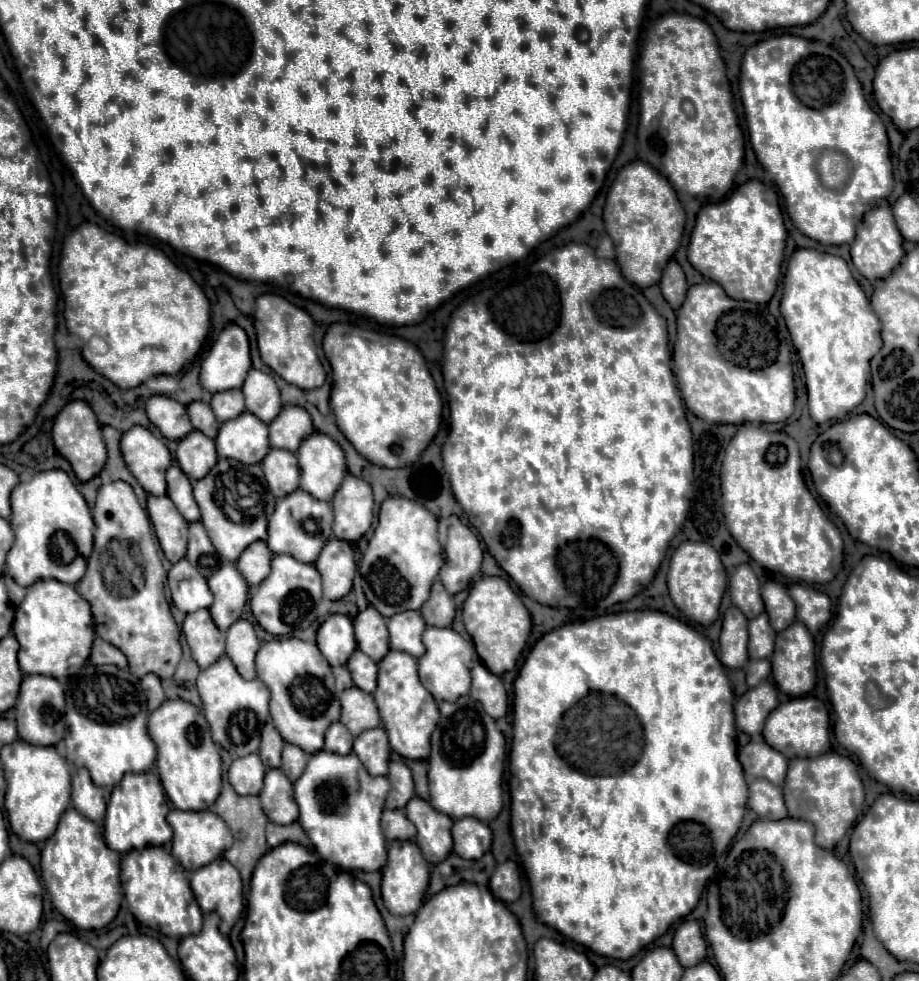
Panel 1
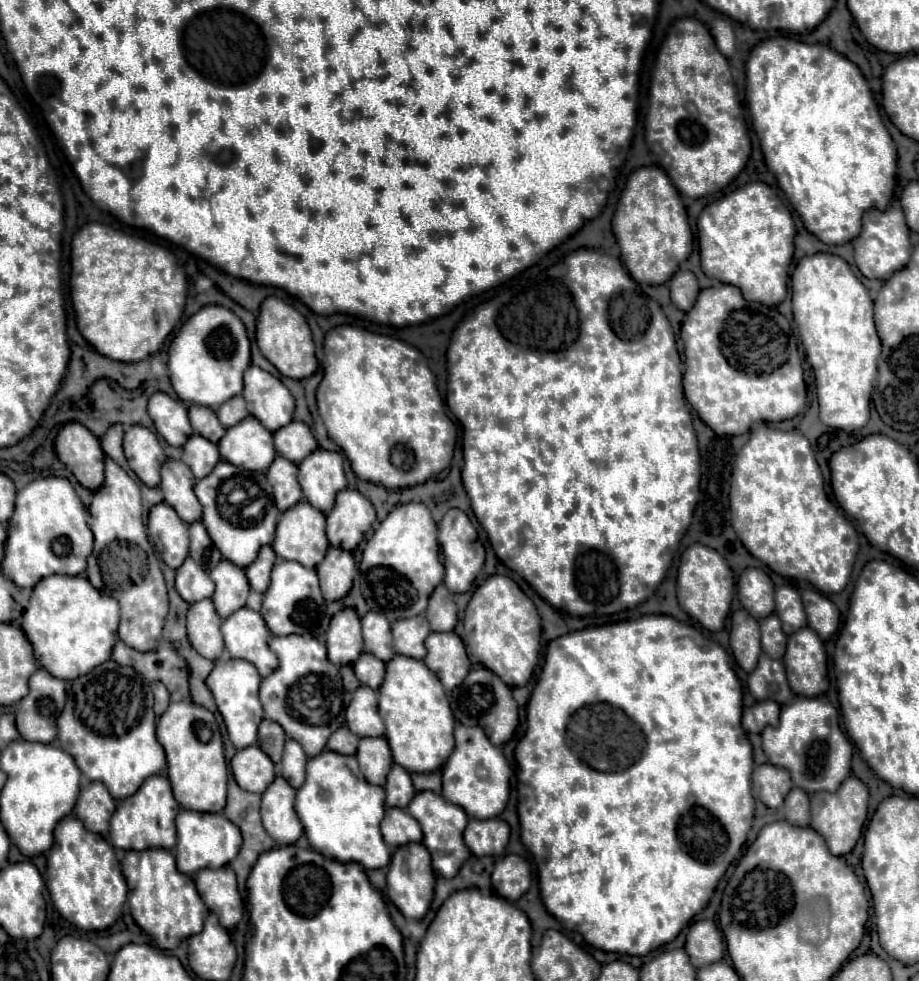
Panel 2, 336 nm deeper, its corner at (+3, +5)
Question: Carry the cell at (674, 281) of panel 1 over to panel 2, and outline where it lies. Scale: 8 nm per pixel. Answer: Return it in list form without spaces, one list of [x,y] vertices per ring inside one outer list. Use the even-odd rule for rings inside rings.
[[[676,271],[674,279],[670,279],[670,297],[672,303],[680,309],[680,311],[690,311],[690,307],[694,305],[700,287],[696,281],[696,275],[692,271]]]

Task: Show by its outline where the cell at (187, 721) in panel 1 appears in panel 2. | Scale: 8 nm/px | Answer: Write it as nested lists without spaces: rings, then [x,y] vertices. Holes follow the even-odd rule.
[[[192,701],[170,703],[166,713],[158,719],[158,741],[168,759],[168,779],[176,801],[192,811],[222,813],[226,805],[228,769],[224,759],[224,745],[214,715]]]

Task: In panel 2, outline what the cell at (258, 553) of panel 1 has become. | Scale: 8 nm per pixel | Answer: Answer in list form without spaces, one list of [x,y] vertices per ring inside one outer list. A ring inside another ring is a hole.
[[[262,547],[262,551],[258,553],[258,559],[246,567],[246,577],[250,579],[250,587],[258,593],[264,593],[270,585],[270,571],[276,563],[276,553],[272,551],[272,547]]]

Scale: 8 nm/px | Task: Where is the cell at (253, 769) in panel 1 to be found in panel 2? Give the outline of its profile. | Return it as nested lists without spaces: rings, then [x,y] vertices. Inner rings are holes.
[[[250,745],[246,749],[240,749],[234,759],[230,761],[234,779],[244,791],[252,793],[264,793],[266,787],[274,781],[276,769],[270,757],[258,747]]]

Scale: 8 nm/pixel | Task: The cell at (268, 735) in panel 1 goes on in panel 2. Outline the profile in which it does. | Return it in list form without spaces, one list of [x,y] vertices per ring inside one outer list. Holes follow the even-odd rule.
[[[264,719],[258,729],[258,745],[262,747],[262,751],[266,751],[266,755],[270,755],[274,763],[280,763],[284,743],[286,743],[286,733],[282,731],[282,727],[278,727],[278,723],[270,719]]]

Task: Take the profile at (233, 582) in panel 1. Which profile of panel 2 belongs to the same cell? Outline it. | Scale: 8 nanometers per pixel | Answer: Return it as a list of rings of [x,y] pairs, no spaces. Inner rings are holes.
[[[222,559],[214,571],[210,571],[212,581],[216,583],[216,591],[212,595],[214,607],[222,619],[230,617],[238,607],[246,605],[248,599],[248,579],[244,575],[244,569],[234,567],[234,563]]]

